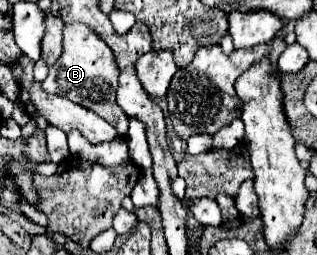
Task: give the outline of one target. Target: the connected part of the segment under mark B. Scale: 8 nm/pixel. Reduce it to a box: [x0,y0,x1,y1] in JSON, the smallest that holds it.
[42,24,128,136]

